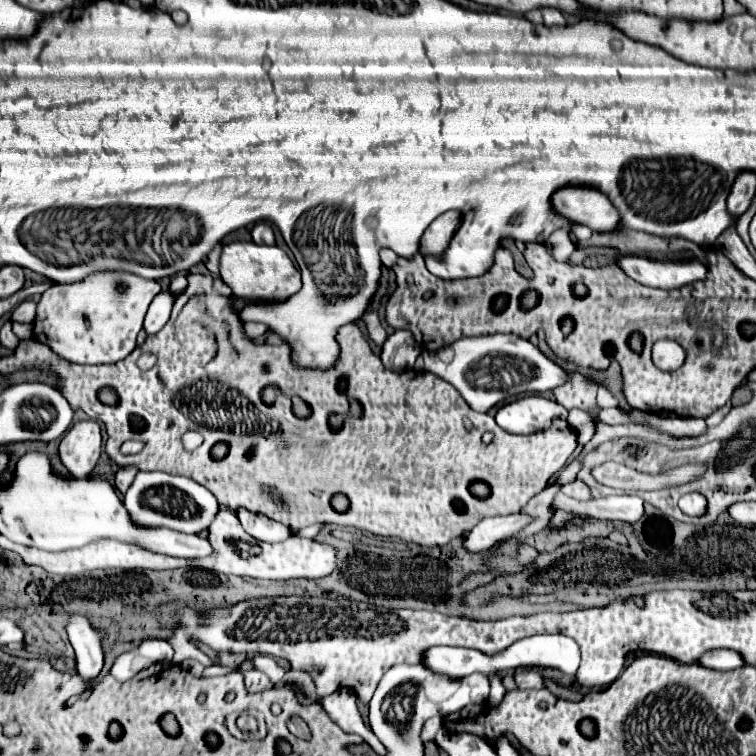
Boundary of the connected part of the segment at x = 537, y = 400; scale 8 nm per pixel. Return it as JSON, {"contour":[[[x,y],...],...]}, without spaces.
{"contour":[[[525,396],[501,406],[495,422],[509,434],[533,434],[551,426],[555,418],[567,418],[567,410],[543,396]]]}

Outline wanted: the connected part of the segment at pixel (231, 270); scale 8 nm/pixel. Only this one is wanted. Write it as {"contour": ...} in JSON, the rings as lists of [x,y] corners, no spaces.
{"contour":[[[231,242],[231,244],[225,244],[223,254],[221,254],[219,270],[221,270],[221,278],[225,280],[225,284],[231,286],[233,294],[241,296],[241,298],[247,298],[247,300],[261,298],[265,302],[283,302],[301,288],[299,270],[295,268],[291,258],[279,246],[257,246],[255,242]]]}

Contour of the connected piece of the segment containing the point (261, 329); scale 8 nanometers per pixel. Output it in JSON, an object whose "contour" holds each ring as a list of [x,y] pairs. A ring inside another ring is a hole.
{"contour":[[[245,322],[245,332],[253,340],[257,340],[257,338],[261,338],[261,336],[265,336],[269,332],[269,326],[267,324],[261,324],[261,322]]]}

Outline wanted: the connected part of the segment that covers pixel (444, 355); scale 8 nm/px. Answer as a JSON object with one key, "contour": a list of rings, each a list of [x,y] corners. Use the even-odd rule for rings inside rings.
{"contour":[[[515,334],[461,338],[440,350],[425,350],[422,357],[425,358],[425,370],[453,384],[465,398],[465,402],[477,412],[487,412],[497,402],[517,394],[545,392],[547,388],[557,388],[567,378],[567,374],[539,348]]]}

